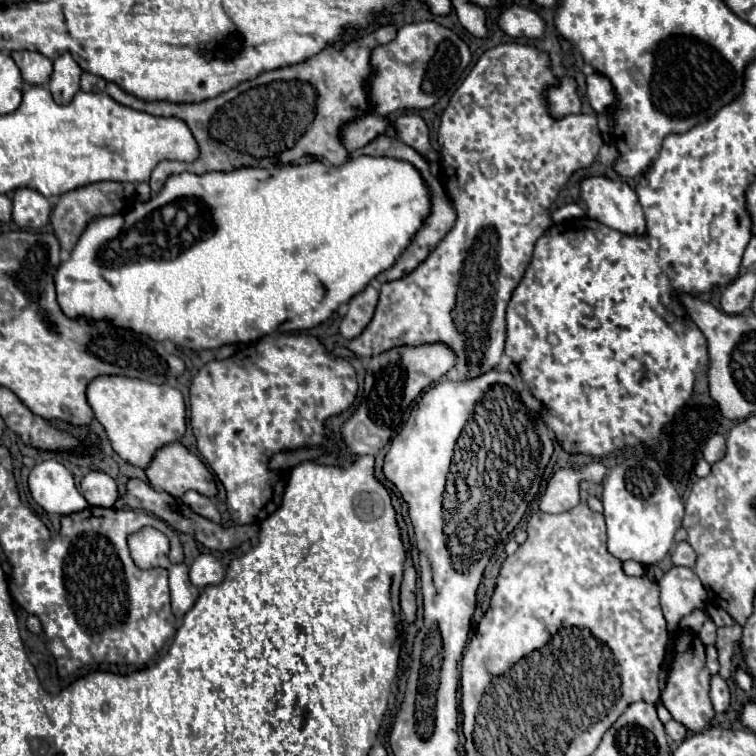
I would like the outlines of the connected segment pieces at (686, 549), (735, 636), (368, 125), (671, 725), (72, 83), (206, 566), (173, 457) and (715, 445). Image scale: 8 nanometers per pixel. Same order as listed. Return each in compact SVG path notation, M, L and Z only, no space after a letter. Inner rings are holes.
M679 542L671 554L671 560L675 566L687 566L693 568L695 564L695 550L687 542Z
M733 624L729 628L717 628L717 652L719 652L719 664L721 670L719 674L727 680L733 674L733 656L735 656L735 646L741 640L741 626Z
M367 114L363 118L353 120L351 124L343 126L343 144L345 148L351 150L359 150L363 146L367 146L371 140L375 140L377 136L385 134L389 126L389 120L383 116L375 116L375 114Z
M669 720L669 722L665 724L665 730L667 730L667 734L669 734L677 744L687 738L687 728L685 728L683 724L679 724L677 720Z
M69 54L59 56L53 62L53 76L49 80L49 90L57 104L69 104L73 96L79 92L79 78L83 70Z
M201 554L197 556L197 560L193 562L191 570L189 570L189 578L191 584L197 588L209 586L209 584L219 584L225 576L225 570L219 562L219 558L215 558L213 554Z
M181 442L163 446L145 472L153 488L163 488L171 496L183 496L183 492L189 490L197 490L205 496L219 492L209 468Z
M715 434L707 440L705 448L703 448L703 456L709 464L715 464L719 462L723 456L725 456L725 438L721 434Z

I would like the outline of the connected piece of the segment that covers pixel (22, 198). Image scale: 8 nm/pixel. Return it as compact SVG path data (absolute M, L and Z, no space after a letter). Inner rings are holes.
M17 188L13 196L13 220L21 228L41 228L49 222L51 206L47 198L29 188Z

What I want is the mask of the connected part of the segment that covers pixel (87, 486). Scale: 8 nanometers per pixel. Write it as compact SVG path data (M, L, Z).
M91 470L89 474L85 474L79 490L83 492L85 500L91 506L101 506L101 508L111 508L119 494L115 480L101 470Z

